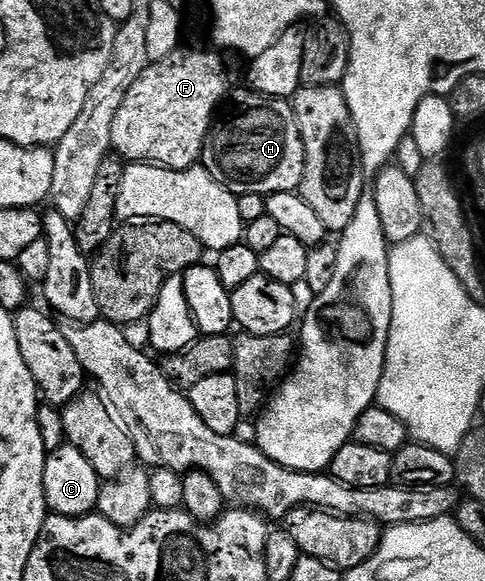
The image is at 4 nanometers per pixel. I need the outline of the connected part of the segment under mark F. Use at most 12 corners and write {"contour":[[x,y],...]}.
{"contour":[[219,51],[171,52],[130,86],[121,161],[201,163],[229,95]]}

